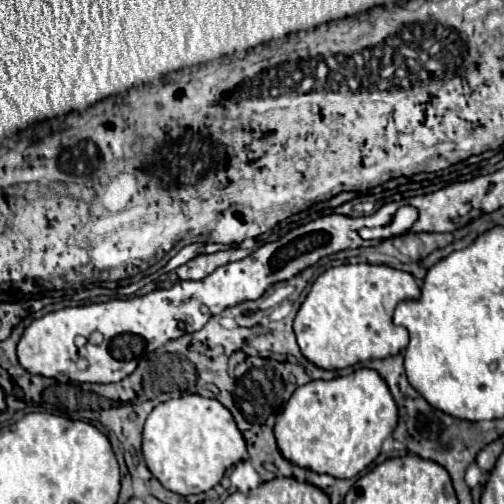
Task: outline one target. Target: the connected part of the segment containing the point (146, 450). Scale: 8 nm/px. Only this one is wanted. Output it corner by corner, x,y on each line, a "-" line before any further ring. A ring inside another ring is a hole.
185,394
153,408
143,428
143,454
147,468
167,490
189,496
219,484
227,468
247,458
247,446
231,412
219,400

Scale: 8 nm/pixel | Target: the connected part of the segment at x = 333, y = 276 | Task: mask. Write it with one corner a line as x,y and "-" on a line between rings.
345,264
329,268
313,282
293,324
303,356
329,370
403,352
409,334
407,330
393,328
391,318
397,302
407,298
419,298
419,286
417,280
403,270
383,264

